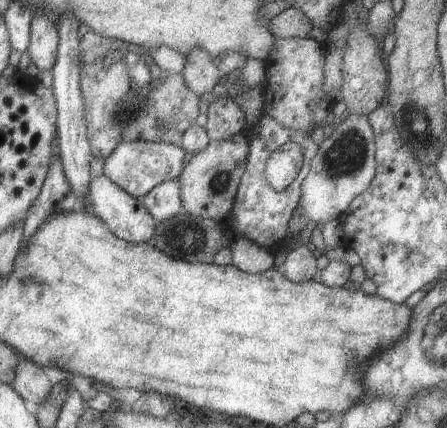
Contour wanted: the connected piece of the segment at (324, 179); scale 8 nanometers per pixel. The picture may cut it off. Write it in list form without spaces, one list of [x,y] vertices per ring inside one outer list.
[[[348,115],[317,145],[316,154],[311,158],[302,181],[298,205],[307,226],[322,226],[329,218],[340,217],[350,201],[370,184],[374,173],[375,142],[367,115]]]

